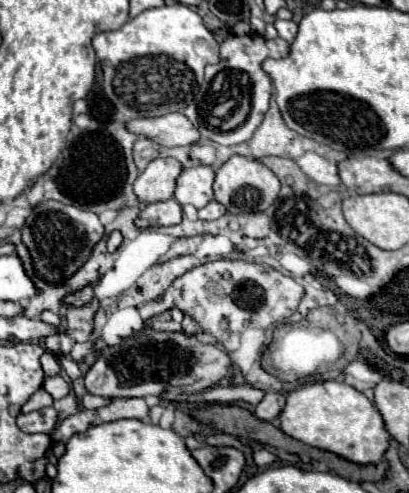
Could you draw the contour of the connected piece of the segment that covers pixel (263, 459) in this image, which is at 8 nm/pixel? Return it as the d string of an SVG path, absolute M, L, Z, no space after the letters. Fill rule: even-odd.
M265 448L257 450L253 453L253 460L258 467L268 467L276 458L277 457L274 454L270 453Z

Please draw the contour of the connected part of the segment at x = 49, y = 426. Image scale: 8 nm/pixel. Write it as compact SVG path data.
M44 407L28 415L18 415L18 427L24 433L50 433L56 427L58 413L54 407Z

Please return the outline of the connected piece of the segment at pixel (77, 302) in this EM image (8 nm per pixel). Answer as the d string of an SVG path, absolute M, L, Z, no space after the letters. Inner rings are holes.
M84 287L82 291L78 291L78 293L70 295L70 297L66 297L66 305L74 305L74 307L80 307L80 305L88 303L92 297L94 297L94 289L92 289L92 287Z

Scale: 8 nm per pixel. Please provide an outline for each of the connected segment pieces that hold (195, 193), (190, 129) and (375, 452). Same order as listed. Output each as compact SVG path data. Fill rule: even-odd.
M208 165L182 169L180 177L176 179L174 197L180 205L190 203L196 209L200 209L214 199L212 183L214 183L214 169Z
M168 113L164 117L148 117L148 119L132 119L126 123L126 129L130 133L144 135L164 147L192 145L200 139L198 129L182 113Z
M320 381L288 393L278 421L286 435L360 465L382 461L390 441L382 415L374 409L366 395L338 381Z

